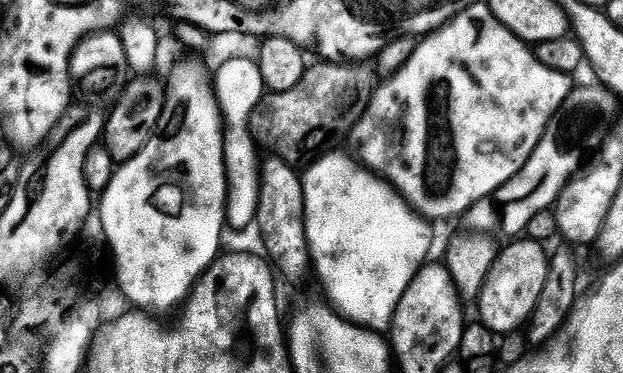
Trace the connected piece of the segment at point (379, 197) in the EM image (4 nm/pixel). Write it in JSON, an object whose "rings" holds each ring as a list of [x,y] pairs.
{"rings":[[[322,154],[320,159],[308,164],[306,171],[309,172],[303,175],[305,232],[309,238],[311,263],[315,269],[317,266],[317,275],[329,294],[328,302],[340,314],[358,327],[385,333],[390,330],[393,314],[407,285],[411,285],[430,258],[429,250],[433,247],[430,224],[401,198],[396,187],[382,181],[356,158],[329,154]]]}

